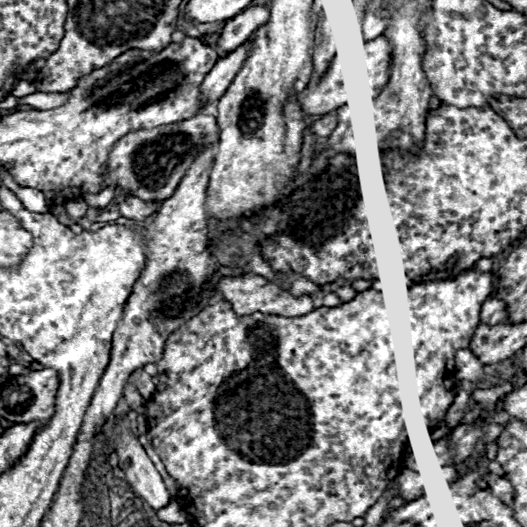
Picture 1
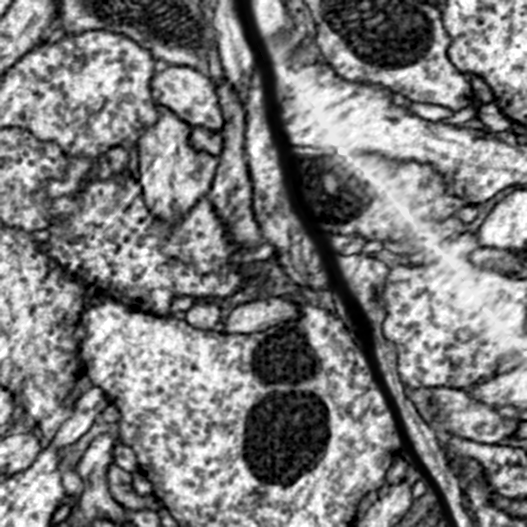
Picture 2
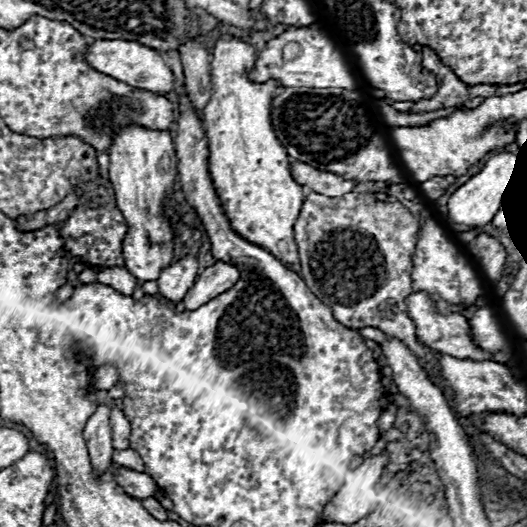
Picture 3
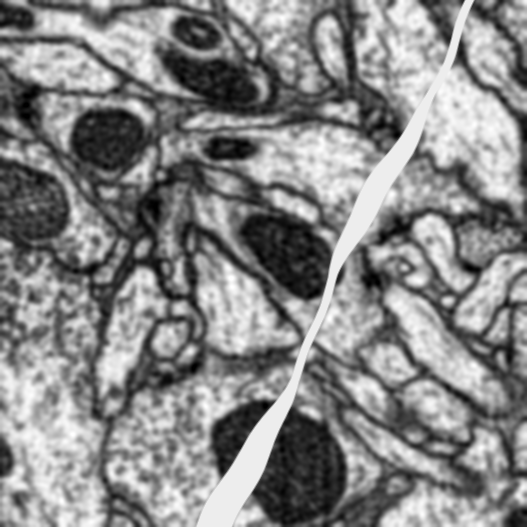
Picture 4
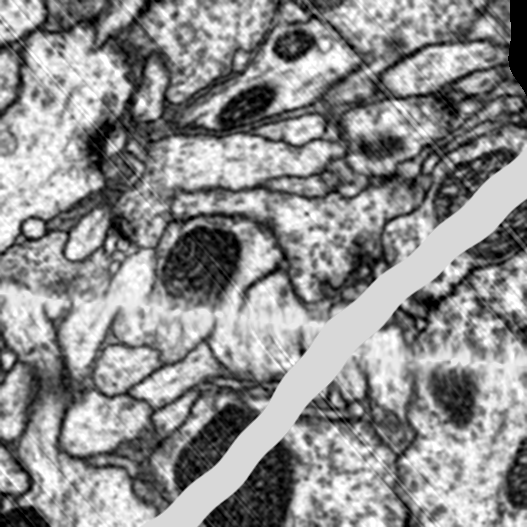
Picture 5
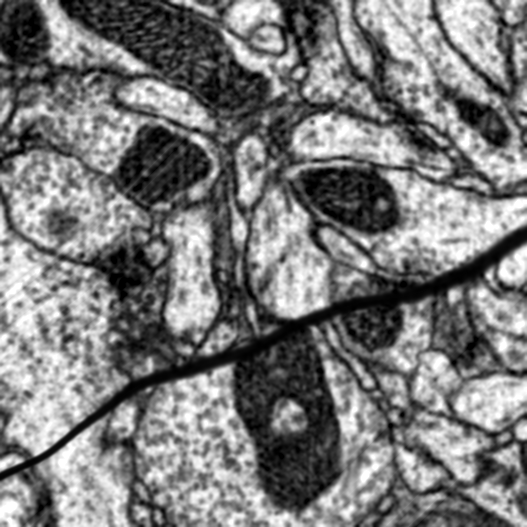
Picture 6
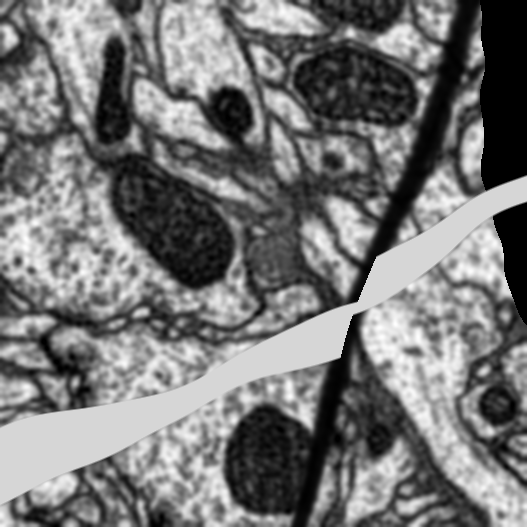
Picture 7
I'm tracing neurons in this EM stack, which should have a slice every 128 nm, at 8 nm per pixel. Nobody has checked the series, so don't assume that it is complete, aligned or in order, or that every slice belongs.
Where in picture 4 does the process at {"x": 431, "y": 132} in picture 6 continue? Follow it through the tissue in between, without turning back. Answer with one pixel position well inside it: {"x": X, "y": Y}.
{"x": 277, "y": 6}

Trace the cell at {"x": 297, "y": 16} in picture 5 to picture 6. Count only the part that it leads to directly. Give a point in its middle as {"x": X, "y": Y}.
{"x": 265, "y": 39}

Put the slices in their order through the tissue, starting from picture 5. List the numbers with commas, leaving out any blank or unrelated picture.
5, 4, 6, 3, 2, 1, 7

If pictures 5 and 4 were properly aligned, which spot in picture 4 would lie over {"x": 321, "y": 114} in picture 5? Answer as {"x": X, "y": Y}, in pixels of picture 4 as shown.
{"x": 158, "y": 104}

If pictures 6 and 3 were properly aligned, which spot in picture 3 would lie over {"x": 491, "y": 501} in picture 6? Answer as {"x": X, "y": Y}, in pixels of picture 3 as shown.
{"x": 495, "y": 428}

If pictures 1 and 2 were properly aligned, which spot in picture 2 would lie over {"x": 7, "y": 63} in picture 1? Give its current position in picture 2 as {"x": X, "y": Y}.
{"x": 502, "y": 74}

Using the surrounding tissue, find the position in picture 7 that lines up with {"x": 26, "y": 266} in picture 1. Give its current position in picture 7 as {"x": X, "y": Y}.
{"x": 449, "y": 275}

